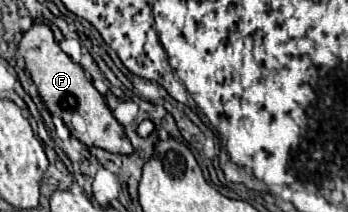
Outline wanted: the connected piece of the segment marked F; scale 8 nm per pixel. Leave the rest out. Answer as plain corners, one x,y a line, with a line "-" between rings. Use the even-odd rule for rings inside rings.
35,22
31,26
31,30
27,30
23,34
17,54
25,58
25,66
31,74
31,80
35,82
35,86
39,90
39,96
47,104
47,110
51,114
59,116
67,124
67,128
71,130
73,136
77,136
85,146
95,146
95,148
103,148
107,152
125,154
125,156
133,154
133,146
127,140
127,136
123,132
123,126
115,120
113,112
105,104
105,98
97,92
93,82
85,76
83,68
79,64
75,64
59,48
49,24
-
75,114
81,116
81,120
85,122
85,132
75,132
75,126
73,126
73,116

